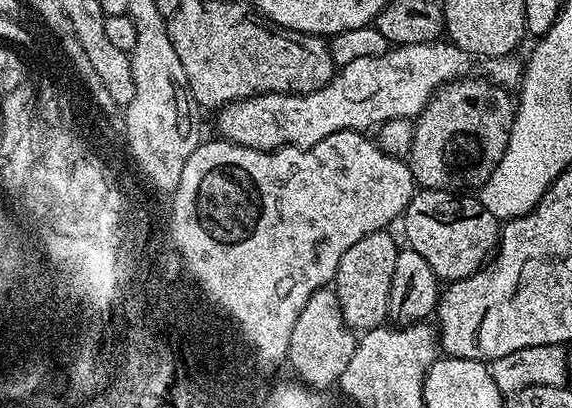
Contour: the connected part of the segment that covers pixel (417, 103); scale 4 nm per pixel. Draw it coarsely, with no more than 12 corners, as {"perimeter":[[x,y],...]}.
{"perimeter":[[443,38],[342,65],[312,92],[217,112],[272,152],[414,118],[473,60]]}

